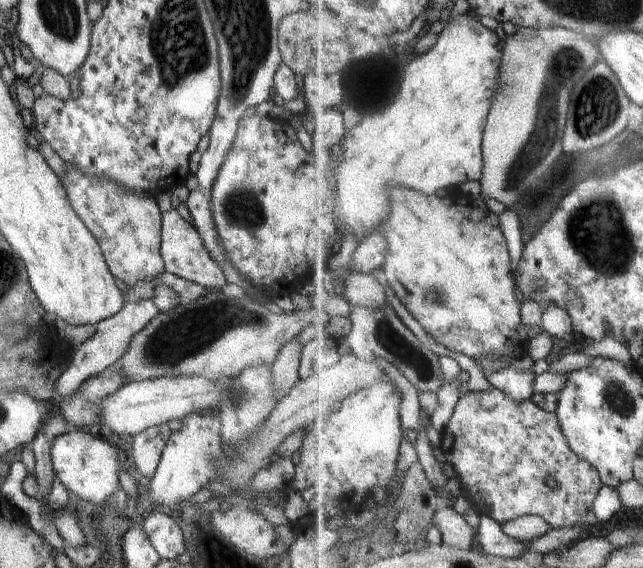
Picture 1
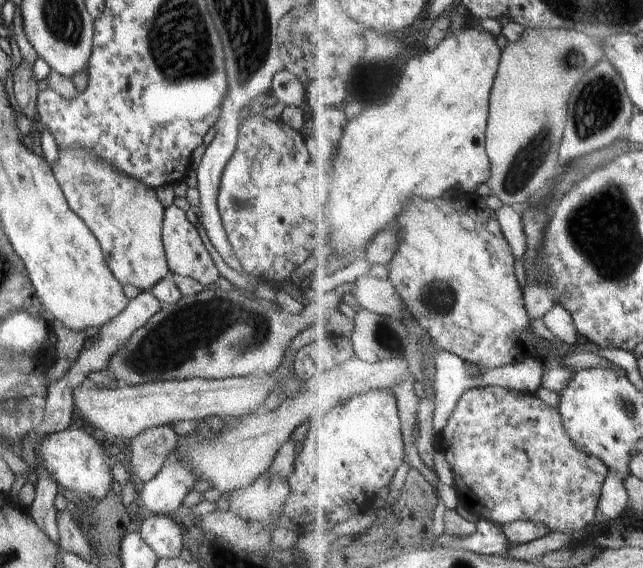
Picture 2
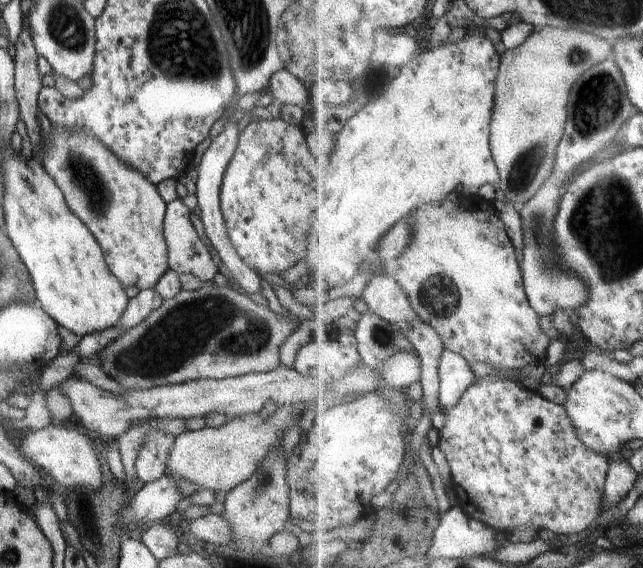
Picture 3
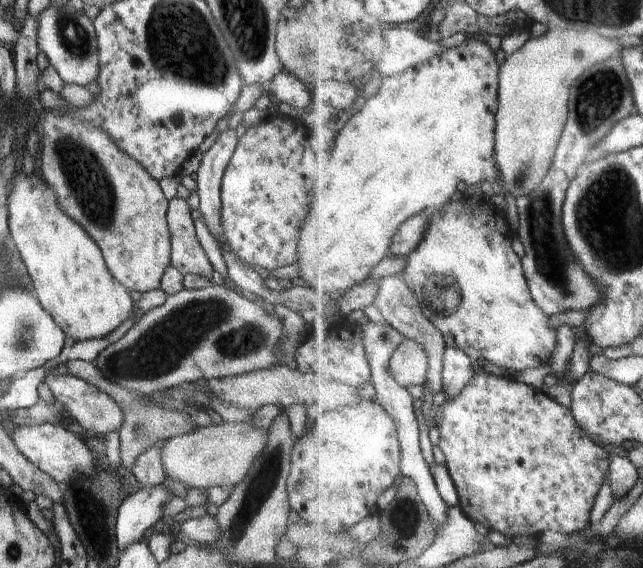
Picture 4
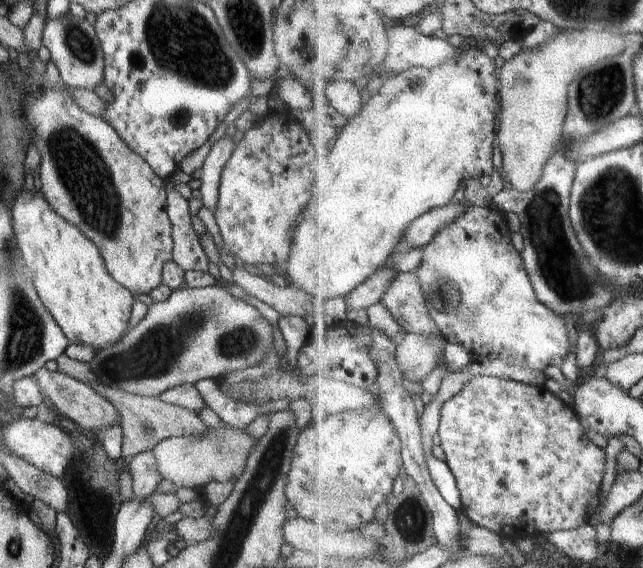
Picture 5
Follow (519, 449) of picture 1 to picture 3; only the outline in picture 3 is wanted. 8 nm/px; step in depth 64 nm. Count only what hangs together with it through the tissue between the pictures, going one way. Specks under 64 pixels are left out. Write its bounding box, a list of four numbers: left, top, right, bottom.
[439,378,611,536]

